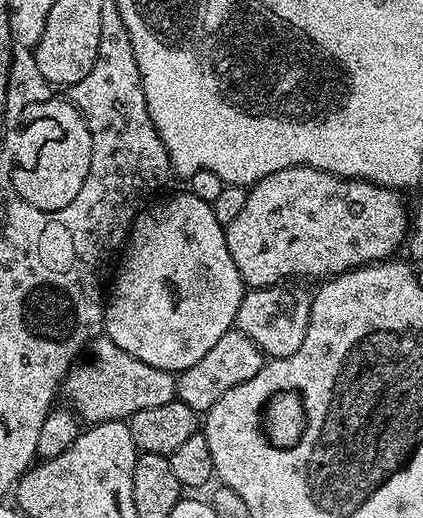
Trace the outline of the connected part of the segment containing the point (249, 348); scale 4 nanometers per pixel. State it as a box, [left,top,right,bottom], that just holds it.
[177,328,264,412]

